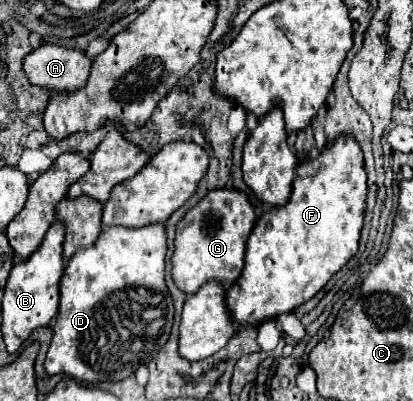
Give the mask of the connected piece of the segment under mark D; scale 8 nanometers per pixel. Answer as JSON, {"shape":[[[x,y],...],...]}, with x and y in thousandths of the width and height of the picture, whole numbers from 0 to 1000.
{"shape":[[[397,561],[305,571],[247,571],[232,606],[213,621],[184,626],[145,696],[145,766],[131,805],[131,840],[111,885],[107,920],[116,935],[169,935],[203,955],[295,950],[315,940],[339,910],[363,905],[397,865],[421,800],[416,741],[397,706],[402,646],[402,571]]]}

